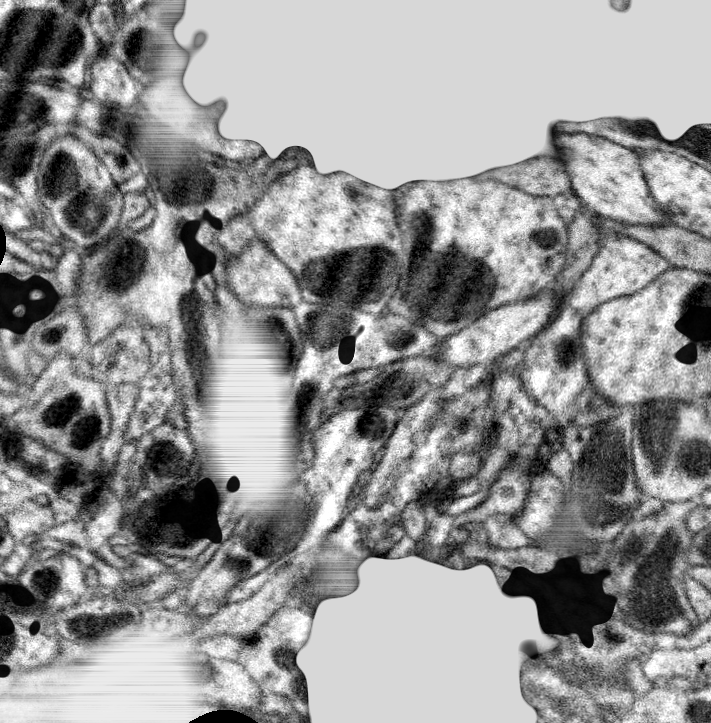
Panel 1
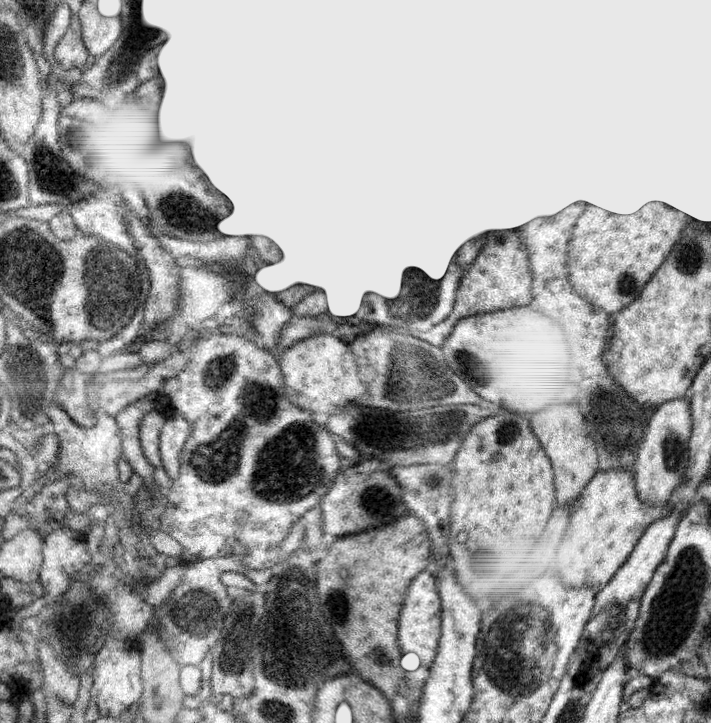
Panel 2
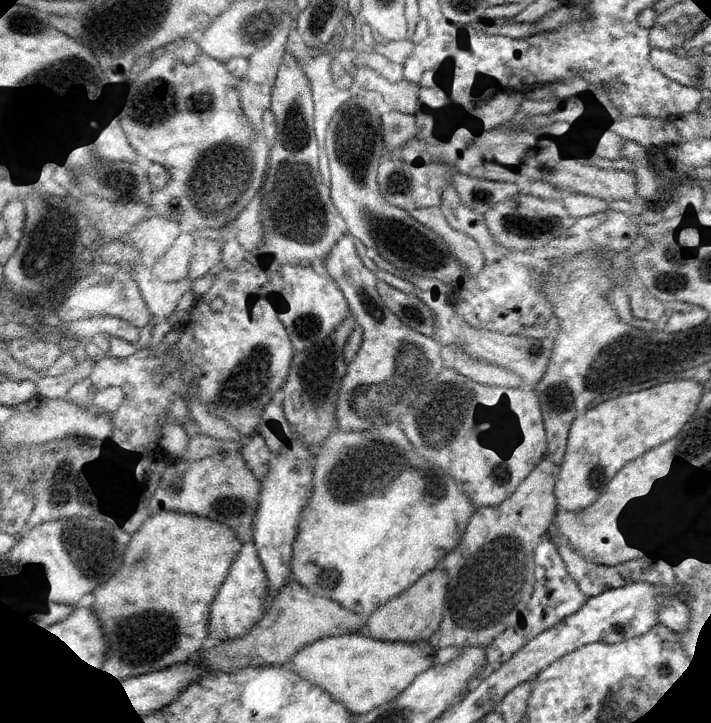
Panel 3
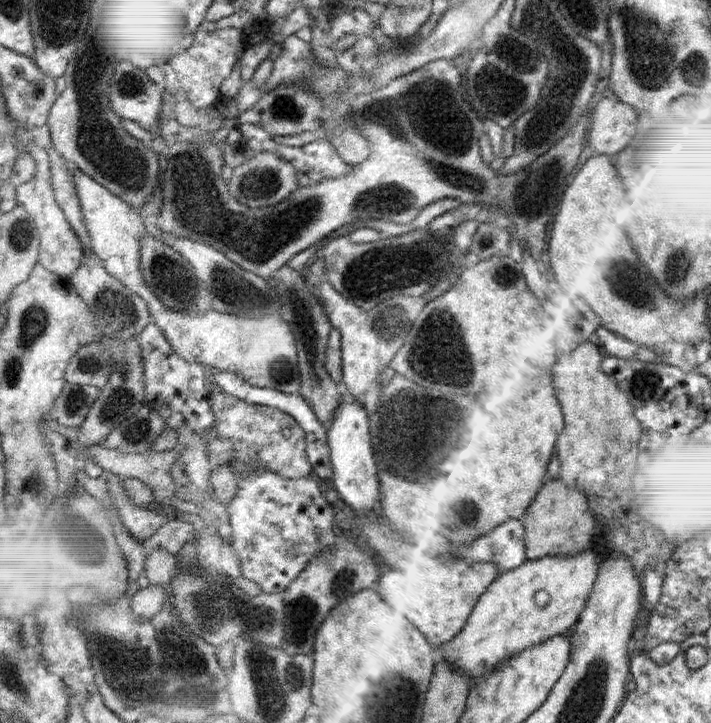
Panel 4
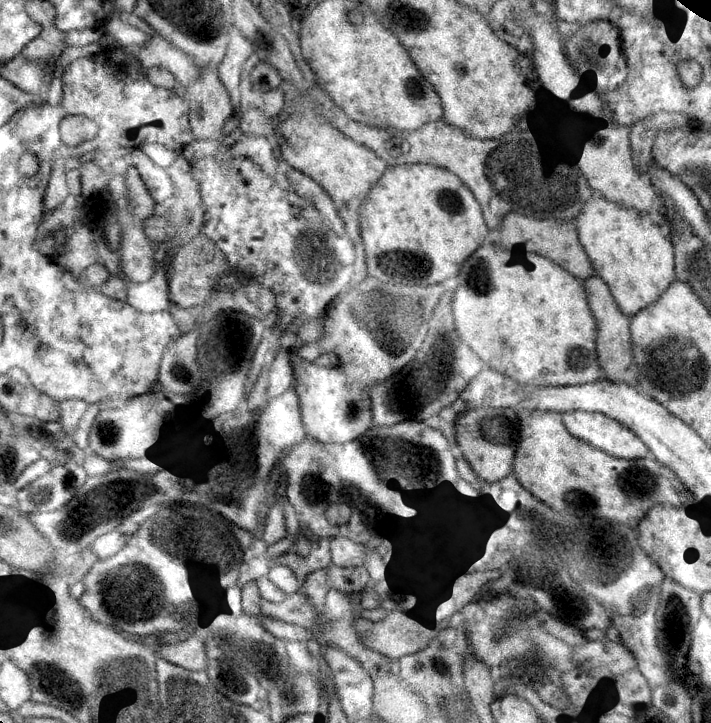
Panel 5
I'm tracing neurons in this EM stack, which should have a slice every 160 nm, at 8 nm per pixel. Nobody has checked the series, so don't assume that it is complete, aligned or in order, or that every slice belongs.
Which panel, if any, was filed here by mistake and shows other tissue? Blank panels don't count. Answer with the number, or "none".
none

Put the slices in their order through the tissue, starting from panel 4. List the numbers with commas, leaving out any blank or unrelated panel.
4, 1, 3, 5, 2

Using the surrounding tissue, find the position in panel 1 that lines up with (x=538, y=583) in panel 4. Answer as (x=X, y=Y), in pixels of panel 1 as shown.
(x=602, y=183)

